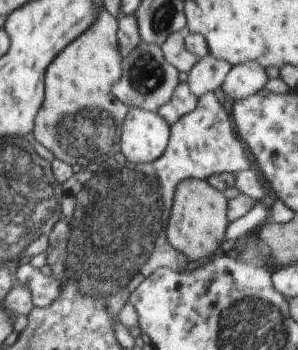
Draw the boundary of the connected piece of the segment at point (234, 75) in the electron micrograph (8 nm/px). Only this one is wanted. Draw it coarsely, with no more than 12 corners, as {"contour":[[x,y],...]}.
{"contour":[[257,61],[232,67],[219,91],[233,103],[267,82]]}

